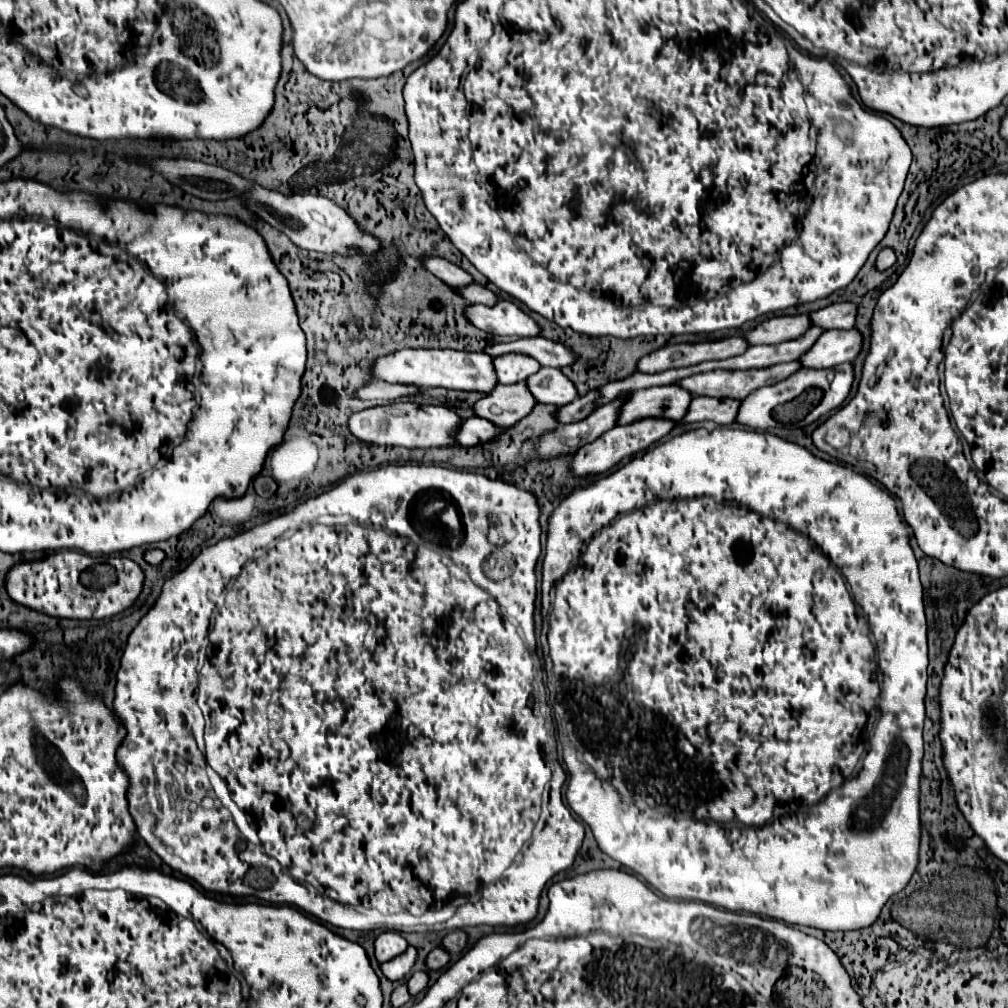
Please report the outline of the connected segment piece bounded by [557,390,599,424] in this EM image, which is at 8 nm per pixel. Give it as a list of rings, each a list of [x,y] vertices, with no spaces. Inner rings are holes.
[[[593,390],[593,392],[585,394],[585,396],[581,396],[579,400],[573,400],[571,404],[559,408],[559,412],[557,412],[559,422],[561,424],[573,424],[573,422],[579,422],[579,420],[587,418],[597,408],[597,404],[595,404],[597,396],[599,396],[599,392]]]

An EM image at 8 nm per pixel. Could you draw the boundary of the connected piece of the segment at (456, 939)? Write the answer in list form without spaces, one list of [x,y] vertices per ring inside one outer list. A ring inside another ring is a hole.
[[[453,930],[453,932],[449,932],[449,934],[443,938],[443,946],[445,946],[453,956],[461,954],[463,948],[465,948],[465,944],[467,944],[467,934],[465,934],[463,930]]]

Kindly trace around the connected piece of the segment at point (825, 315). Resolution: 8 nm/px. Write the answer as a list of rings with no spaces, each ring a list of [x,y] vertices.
[[[855,302],[831,304],[831,306],[811,314],[813,326],[821,326],[825,330],[831,330],[831,328],[839,328],[839,330],[855,328],[855,320],[857,320],[857,304]]]

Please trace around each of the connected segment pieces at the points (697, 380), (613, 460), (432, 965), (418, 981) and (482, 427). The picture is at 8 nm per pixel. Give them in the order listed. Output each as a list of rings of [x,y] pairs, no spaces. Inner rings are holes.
[[[785,362],[785,364],[775,364],[759,370],[713,370],[713,372],[683,378],[677,384],[681,384],[693,396],[743,400],[753,390],[767,386],[767,380],[771,376],[775,376],[773,382],[779,382],[797,370],[801,370],[801,362]]]
[[[645,418],[645,420],[637,420],[633,424],[625,424],[625,426],[617,424],[615,428],[611,428],[609,432],[605,432],[597,440],[593,440],[591,444],[585,444],[583,448],[579,448],[577,454],[571,460],[571,468],[573,468],[573,472],[577,476],[607,472],[613,464],[617,464],[625,456],[631,456],[631,454],[641,452],[641,450],[647,450],[651,444],[655,444],[657,440],[667,436],[673,428],[675,428],[675,422],[673,420],[665,420],[665,418]]]
[[[437,946],[437,948],[431,950],[431,954],[427,956],[427,968],[429,968],[429,970],[439,970],[439,968],[443,968],[445,964],[449,964],[449,960],[451,960],[449,952],[447,952],[443,946]]]
[[[417,970],[417,972],[413,972],[413,976],[407,980],[407,986],[409,986],[411,996],[415,996],[415,994],[419,994],[423,988],[427,988],[427,984],[429,984],[429,974],[427,974],[427,970]]]
[[[479,416],[467,418],[457,434],[457,444],[461,446],[477,446],[485,440],[493,440],[497,432],[505,432],[505,428],[497,428],[497,424],[489,424],[489,420],[481,420]]]

